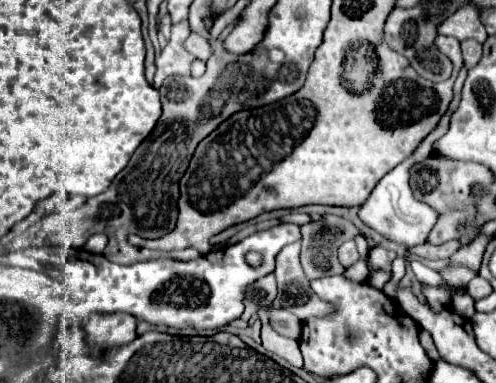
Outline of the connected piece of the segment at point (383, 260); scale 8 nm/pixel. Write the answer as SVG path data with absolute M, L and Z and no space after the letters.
M375 246L369 254L369 264L373 266L373 270L385 270L391 272L391 262L395 260L395 252L385 250L383 246Z

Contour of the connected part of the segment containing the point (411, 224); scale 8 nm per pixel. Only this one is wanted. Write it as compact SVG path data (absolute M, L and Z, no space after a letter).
M459 73L454 86L454 96L449 105L449 109L442 116L437 127L420 143L417 149L409 158L401 162L399 166L395 166L389 174L385 174L377 186L373 188L373 192L369 194L369 198L361 204L359 208L359 218L363 220L365 226L373 228L375 232L379 232L381 236L385 236L387 240L405 246L405 250L411 250L413 246L419 246L425 242L427 234L431 232L431 228L437 224L439 220L439 212L433 210L429 204L417 200L409 188L409 168L415 162L421 162L425 156L429 156L432 151L433 143L446 134L449 128L450 116L457 109L460 101L460 93L467 77L467 73Z

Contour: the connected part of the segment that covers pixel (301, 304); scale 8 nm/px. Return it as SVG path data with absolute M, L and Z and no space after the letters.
M293 242L277 254L275 276L279 294L273 304L293 312L299 318L327 314L327 310L321 310L321 300L309 288L309 280L305 278L303 268L299 264L299 250L301 244Z

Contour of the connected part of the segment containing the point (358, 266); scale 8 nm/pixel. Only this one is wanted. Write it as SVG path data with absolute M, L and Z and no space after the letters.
M359 260L359 262L355 262L353 266L349 266L345 270L345 276L355 280L355 282L363 282L363 278L367 278L367 274L369 274L369 270L367 270L367 262L365 260Z

